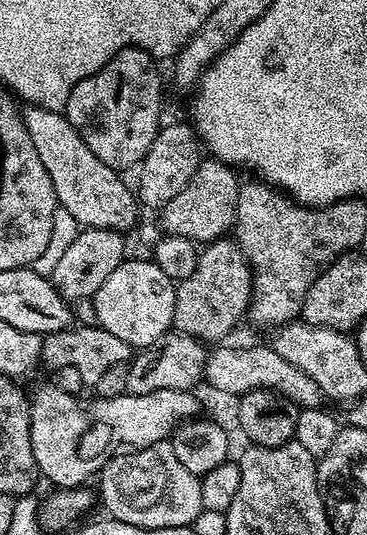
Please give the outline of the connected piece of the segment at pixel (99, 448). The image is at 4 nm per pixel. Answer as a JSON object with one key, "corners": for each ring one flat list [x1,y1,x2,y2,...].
{"corners":[[56,386,41,388,32,393,29,406,29,421,31,422,31,454,35,454,38,473,45,476,57,488,79,488,88,485,89,479,96,477,105,463,122,450,146,448,152,444,168,441,173,429,178,424,194,419,201,408,199,401,193,397,192,391,155,390,151,394,130,396,124,394,117,397,97,396,93,400,85,400,81,396,63,394]]}

